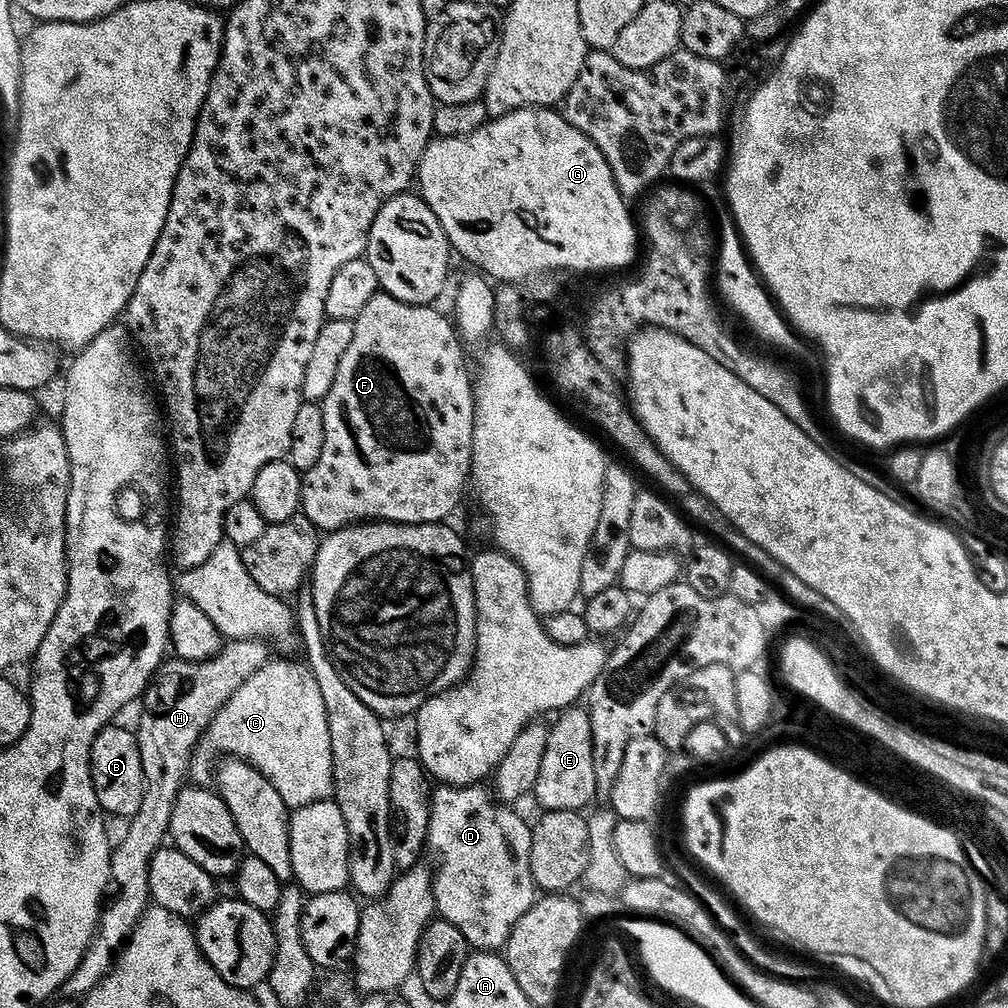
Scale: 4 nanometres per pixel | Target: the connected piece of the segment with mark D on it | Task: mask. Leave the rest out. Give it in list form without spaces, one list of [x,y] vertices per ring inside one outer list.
[[[473,786],[470,788],[437,787],[432,794],[432,813],[430,814],[430,826],[428,827],[428,843],[426,848],[429,853],[431,851],[436,852],[436,860],[440,863],[440,869],[435,869],[434,879],[432,881],[432,889],[436,895],[437,913],[439,913],[446,922],[458,926],[458,930],[462,930],[466,942],[473,949],[496,954],[501,950],[507,949],[508,939],[514,930],[514,926],[518,926],[520,919],[535,906],[538,899],[538,889],[531,874],[533,825],[528,825],[518,813],[512,812],[516,810],[501,804],[500,801],[496,799],[495,795],[493,795],[489,789],[487,792],[486,789],[487,787],[484,786]]]

